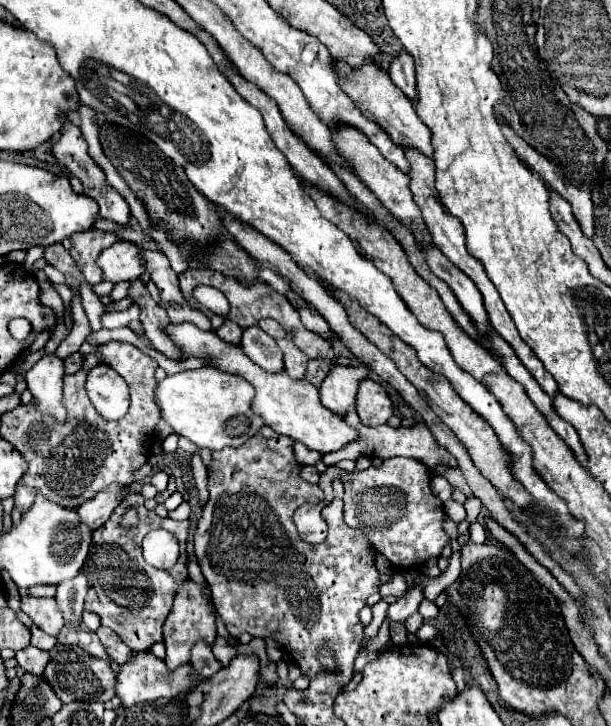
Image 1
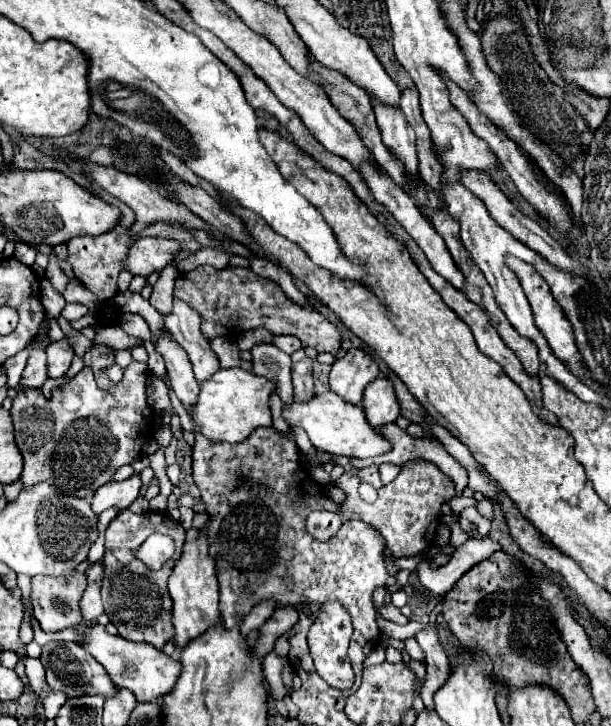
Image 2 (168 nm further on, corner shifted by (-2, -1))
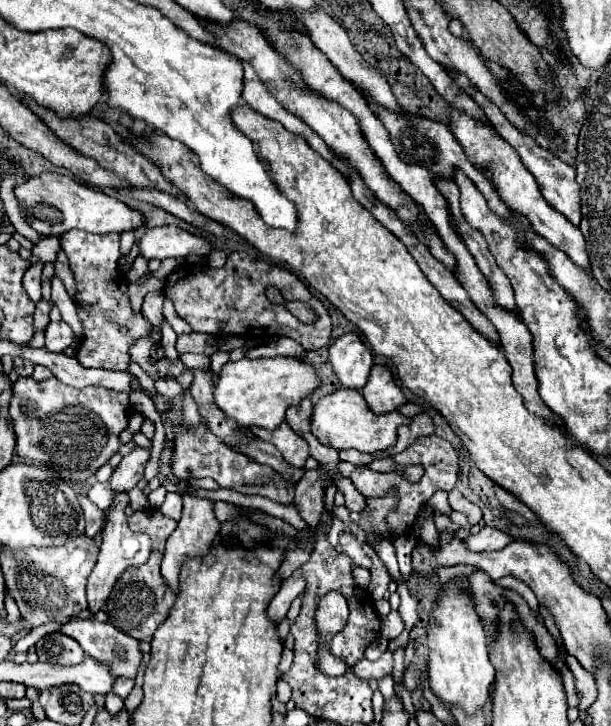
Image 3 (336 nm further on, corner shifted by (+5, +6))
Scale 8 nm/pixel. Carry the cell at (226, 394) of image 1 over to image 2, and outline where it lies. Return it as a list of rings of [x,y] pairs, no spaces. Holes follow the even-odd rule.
[[[242,368],[218,370],[200,384],[198,400],[188,408],[194,422],[200,426],[202,436],[212,442],[244,442],[256,428],[272,426],[268,396],[276,390],[276,384]]]

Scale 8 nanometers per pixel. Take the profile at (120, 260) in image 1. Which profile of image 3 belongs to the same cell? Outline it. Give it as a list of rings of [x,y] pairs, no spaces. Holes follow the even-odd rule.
[[[153,227],[139,239],[141,255],[147,259],[167,259],[167,257],[187,257],[187,255],[209,255],[211,243],[197,237],[181,227]]]

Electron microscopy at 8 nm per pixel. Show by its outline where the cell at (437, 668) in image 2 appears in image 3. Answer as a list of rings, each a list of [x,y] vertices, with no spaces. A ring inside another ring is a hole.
[[[391,611],[387,617],[381,619],[381,635],[385,639],[395,639],[399,635],[399,629],[403,629],[403,619],[399,617],[397,611]]]

